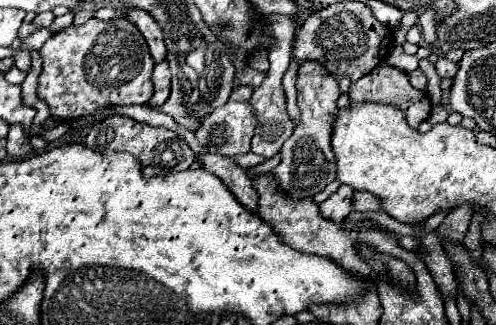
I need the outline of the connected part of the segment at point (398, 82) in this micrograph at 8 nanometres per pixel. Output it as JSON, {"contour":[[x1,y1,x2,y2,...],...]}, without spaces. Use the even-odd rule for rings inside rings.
{"contour":[[381,63,379,67,371,69,361,79,351,83,349,99,351,101,395,103,397,107,401,107,405,111,407,121,415,129,423,119,427,119,427,115,431,111,429,95,425,91,415,89,407,77,407,73,403,73,397,67,391,67,387,63]]}

